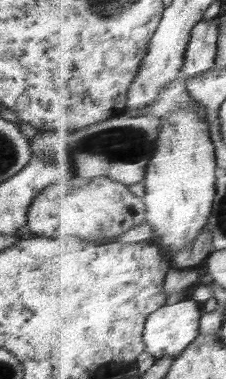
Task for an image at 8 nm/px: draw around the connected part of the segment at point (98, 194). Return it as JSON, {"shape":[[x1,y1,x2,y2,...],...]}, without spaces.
{"shape":[[77,176,69,183,50,184,36,195,27,213,25,233,48,239,99,239,103,231,107,230,109,236,119,237,120,234,145,224,147,212,145,198,136,196,129,184,106,176,93,179]]}

